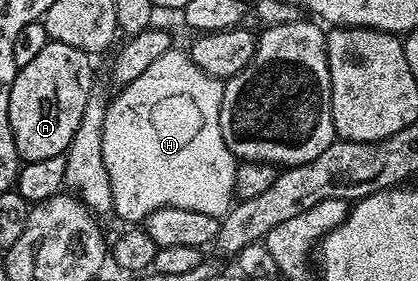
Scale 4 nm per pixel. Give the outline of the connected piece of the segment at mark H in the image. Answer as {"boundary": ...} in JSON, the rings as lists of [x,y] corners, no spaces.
{"boundary":[[[171,51],[160,55],[144,75],[132,79],[132,83],[121,86],[116,96],[106,107],[106,118],[104,119],[104,167],[108,169],[108,179],[112,185],[112,199],[114,200],[113,216],[118,216],[122,223],[142,223],[152,211],[156,211],[159,205],[171,205],[172,207],[188,207],[188,211],[204,211],[204,215],[212,215],[219,219],[226,216],[230,206],[235,204],[234,184],[236,183],[236,167],[238,161],[234,152],[224,143],[224,135],[220,131],[220,107],[222,106],[223,82],[216,77],[209,77],[185,52],[177,53]]]}

